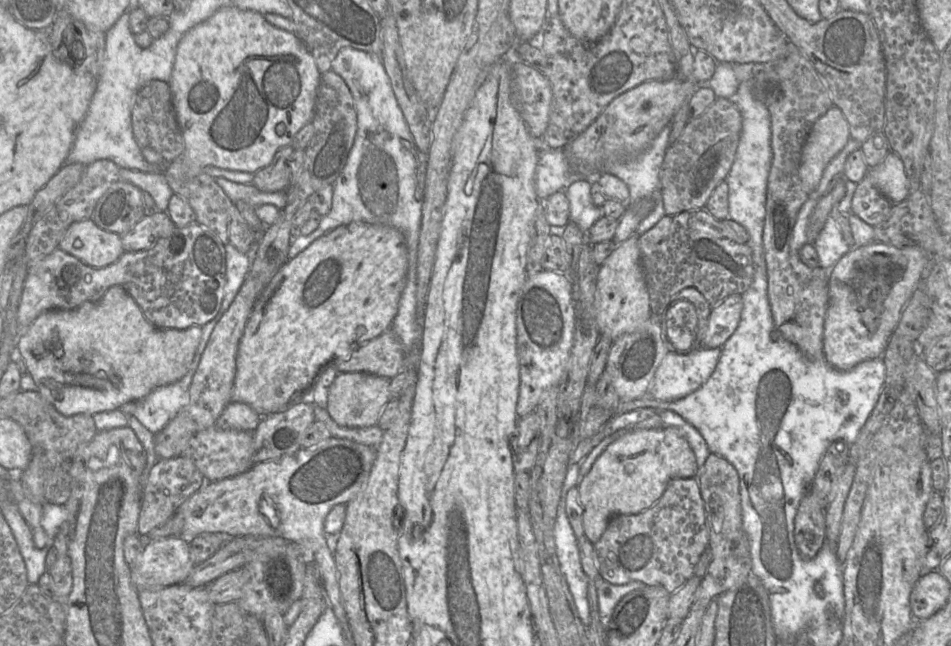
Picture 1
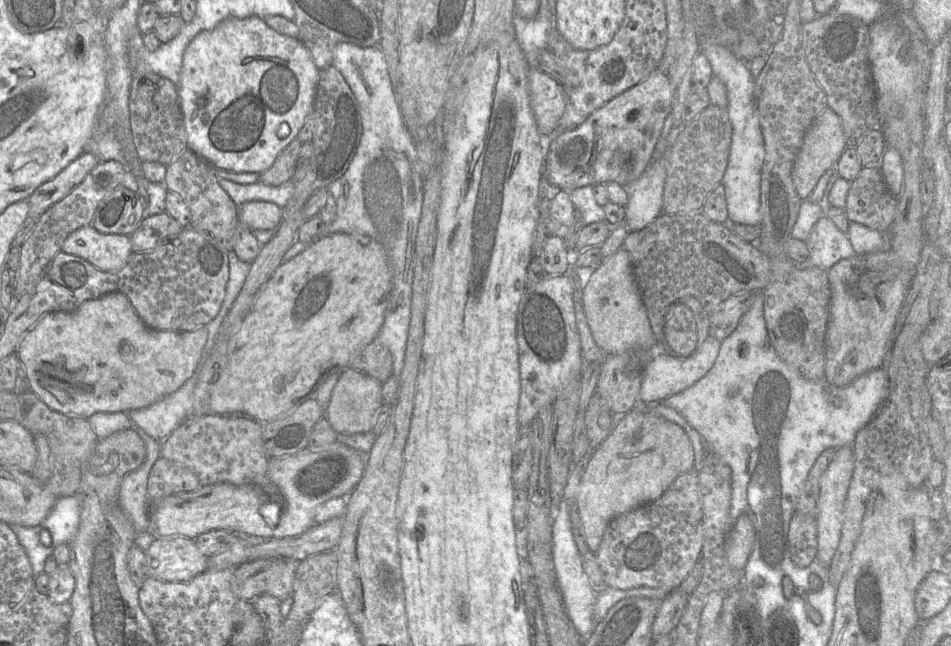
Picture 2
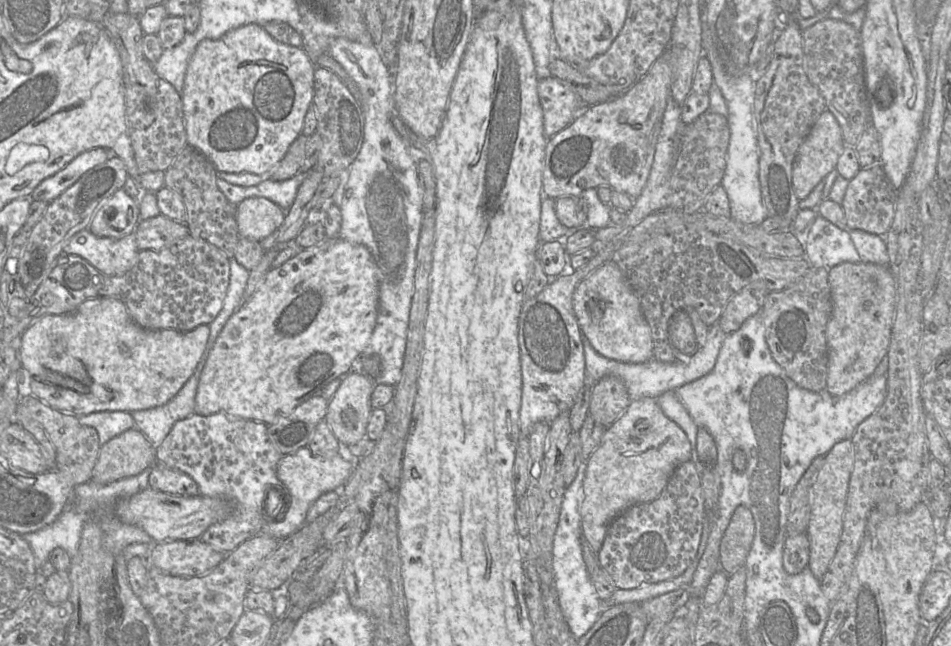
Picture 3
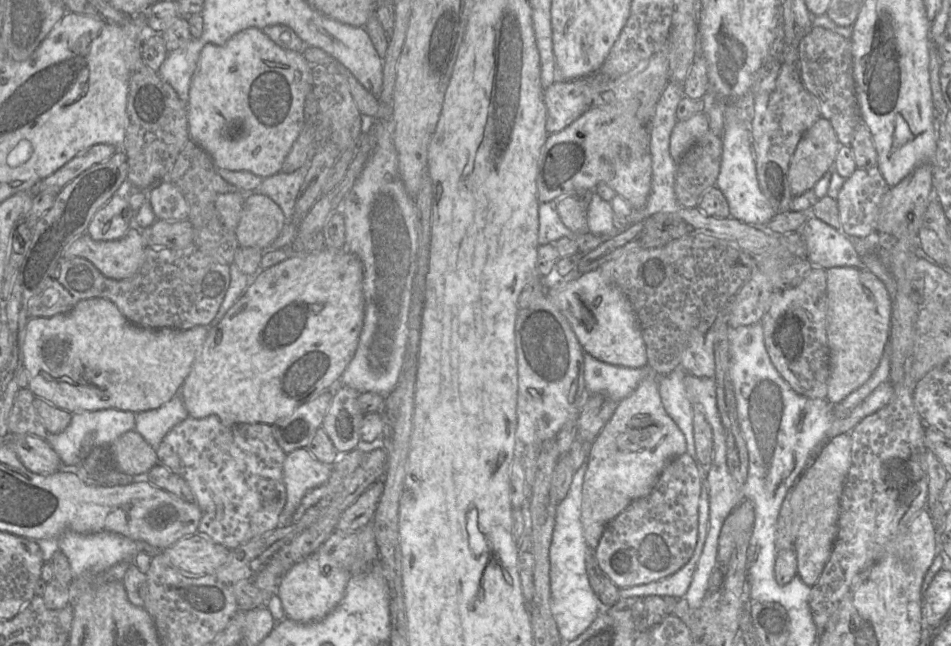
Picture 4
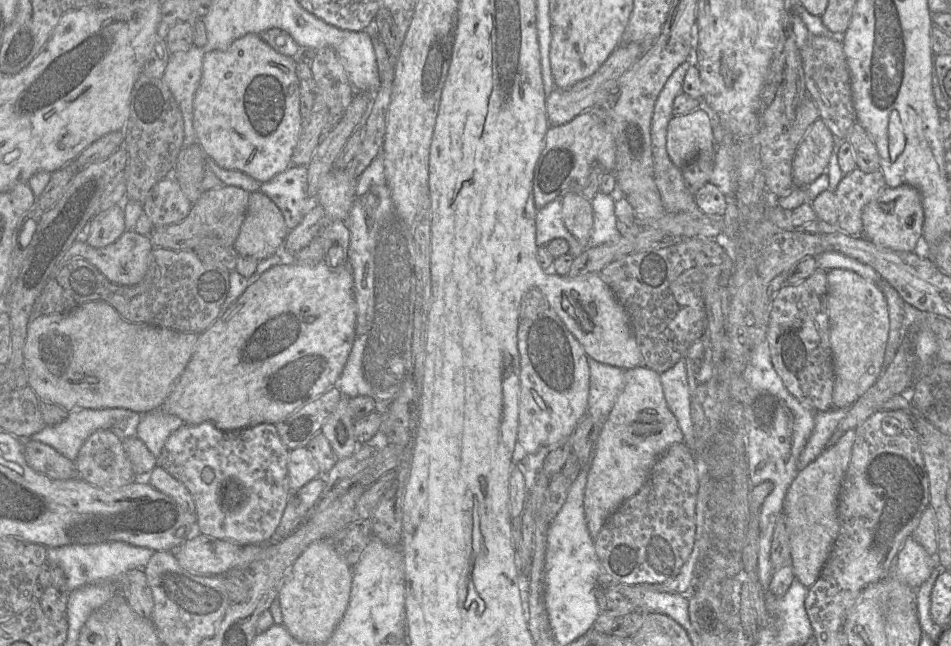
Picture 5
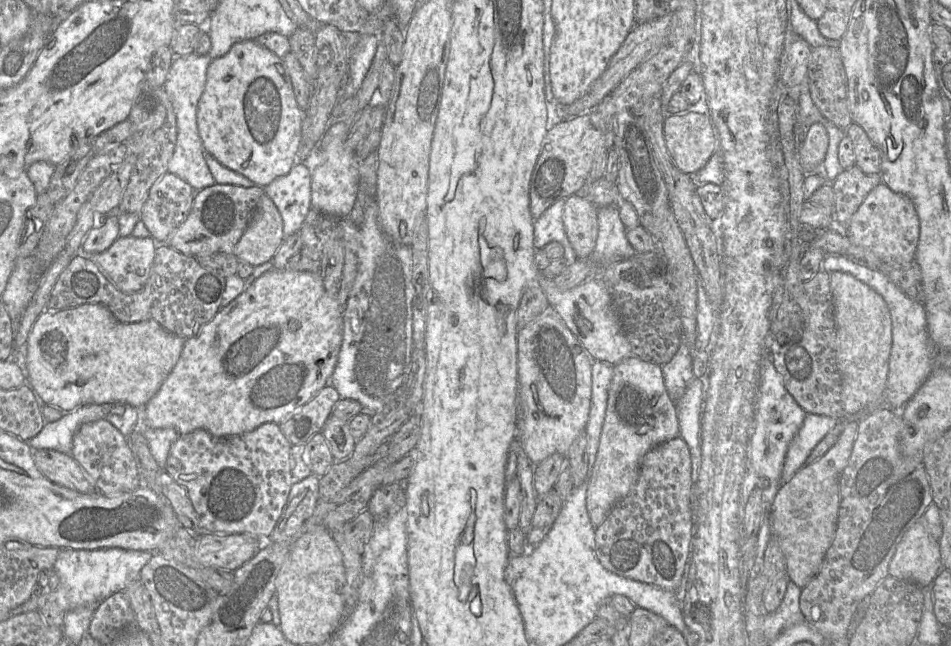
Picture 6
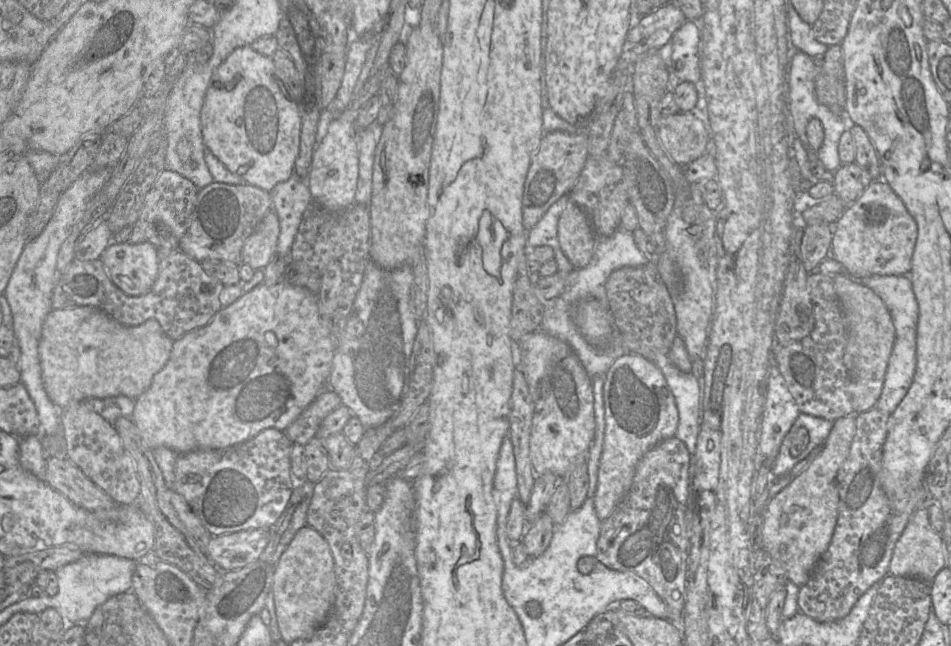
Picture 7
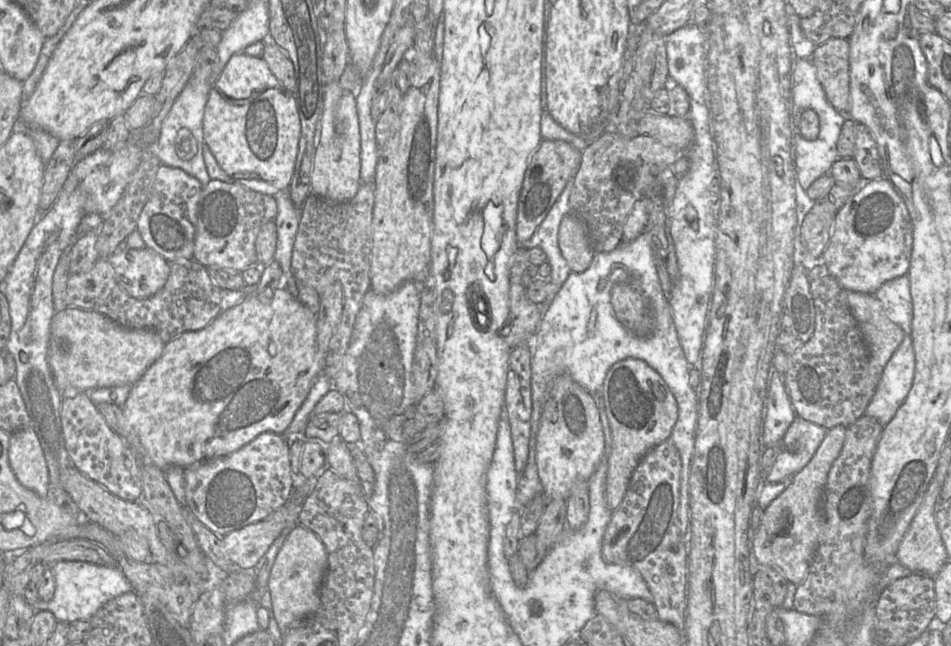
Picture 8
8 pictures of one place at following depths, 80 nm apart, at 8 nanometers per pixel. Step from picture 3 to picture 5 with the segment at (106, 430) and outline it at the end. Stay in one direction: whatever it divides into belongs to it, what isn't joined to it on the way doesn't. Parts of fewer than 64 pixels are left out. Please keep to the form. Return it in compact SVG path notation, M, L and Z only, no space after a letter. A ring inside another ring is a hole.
M123 408L83 409L68 412L68 417L62 423L55 426L46 425L42 431L33 434L31 439L53 447L57 452L74 462L84 442L97 430L110 430L121 440L137 437L137 427L142 417L137 412Z

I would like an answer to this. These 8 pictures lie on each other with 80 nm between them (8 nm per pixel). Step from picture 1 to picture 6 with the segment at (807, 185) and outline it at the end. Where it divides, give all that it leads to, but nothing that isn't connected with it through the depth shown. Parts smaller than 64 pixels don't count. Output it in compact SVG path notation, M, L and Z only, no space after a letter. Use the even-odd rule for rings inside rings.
M819 122L812 124L800 149L800 163L806 173L814 170L823 163L829 144L826 128Z

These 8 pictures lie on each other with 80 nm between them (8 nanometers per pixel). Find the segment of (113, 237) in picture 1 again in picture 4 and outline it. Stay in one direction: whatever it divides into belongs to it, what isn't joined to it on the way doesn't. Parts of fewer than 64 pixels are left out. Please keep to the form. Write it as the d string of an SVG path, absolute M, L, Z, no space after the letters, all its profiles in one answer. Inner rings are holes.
M133 226L120 239L100 241L93 240L85 232L82 236L74 239L66 246L61 258L83 257L89 260L107 278L115 280L131 278L139 270L144 260L144 252L147 247L140 230Z

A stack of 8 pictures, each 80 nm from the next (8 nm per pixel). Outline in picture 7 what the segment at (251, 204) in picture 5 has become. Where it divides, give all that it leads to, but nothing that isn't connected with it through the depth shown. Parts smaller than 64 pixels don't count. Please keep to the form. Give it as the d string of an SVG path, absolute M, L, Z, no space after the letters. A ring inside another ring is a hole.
M272 209L245 240L241 251L242 263L253 270L264 269L277 253L279 220Z

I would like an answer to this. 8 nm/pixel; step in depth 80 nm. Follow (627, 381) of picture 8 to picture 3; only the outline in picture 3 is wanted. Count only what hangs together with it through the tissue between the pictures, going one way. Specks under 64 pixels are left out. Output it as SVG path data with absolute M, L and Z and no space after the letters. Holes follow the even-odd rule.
M643 397L631 401L626 410L606 428L599 445L589 456L582 486L580 506L582 535L597 553L611 522L636 504L656 500L665 489L674 470L691 460L691 446L684 431L662 412L657 398Z

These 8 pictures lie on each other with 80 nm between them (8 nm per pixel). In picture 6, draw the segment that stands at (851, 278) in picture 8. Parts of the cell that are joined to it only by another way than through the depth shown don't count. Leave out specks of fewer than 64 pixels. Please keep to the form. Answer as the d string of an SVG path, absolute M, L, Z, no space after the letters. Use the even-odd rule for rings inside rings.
M883 182L867 195L845 229L856 245L869 248L884 260L893 260L900 264L915 261L920 236L920 222L915 205L910 197L893 192Z

